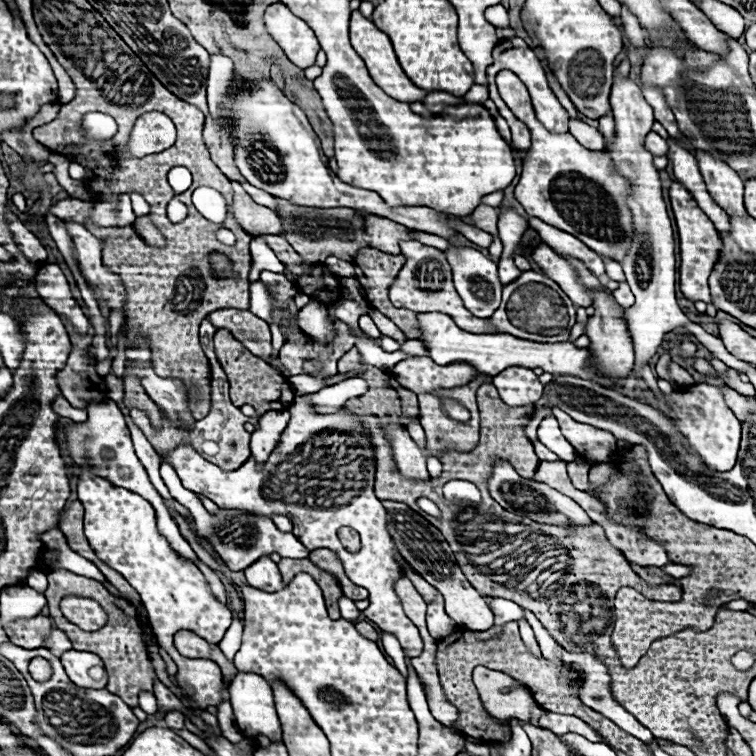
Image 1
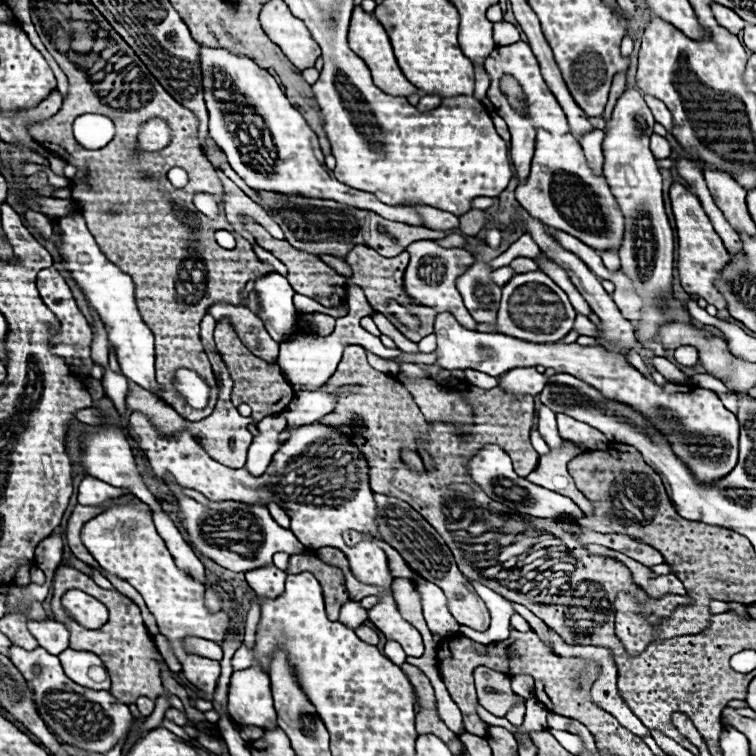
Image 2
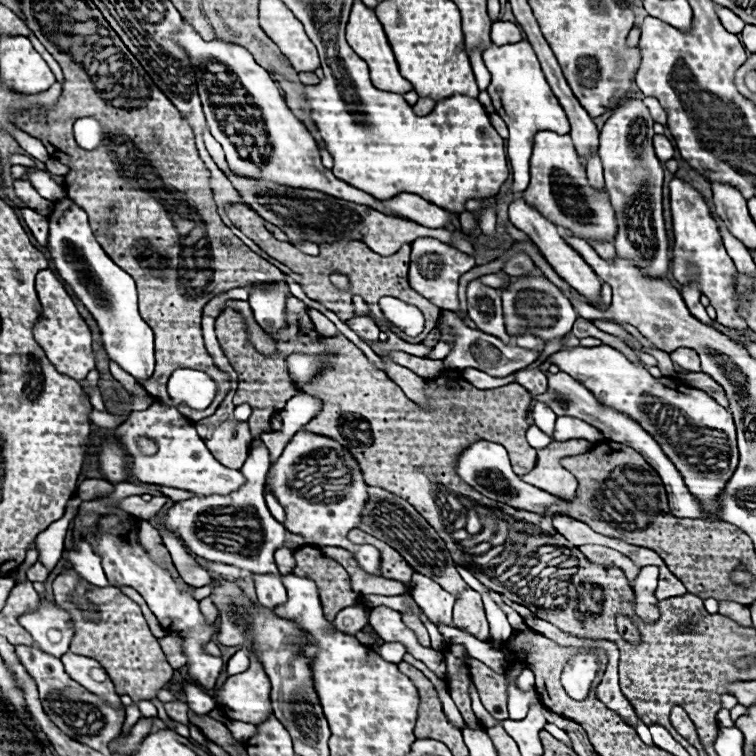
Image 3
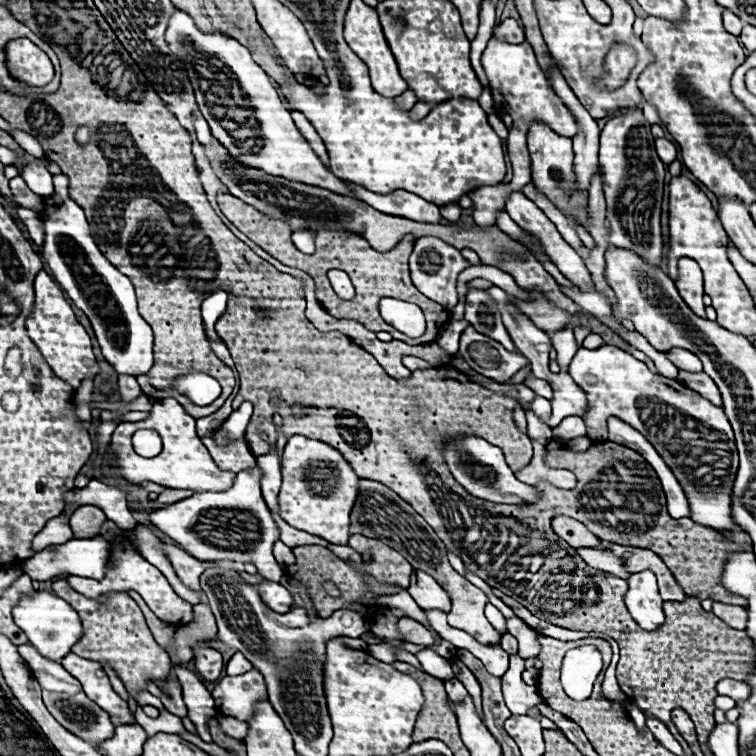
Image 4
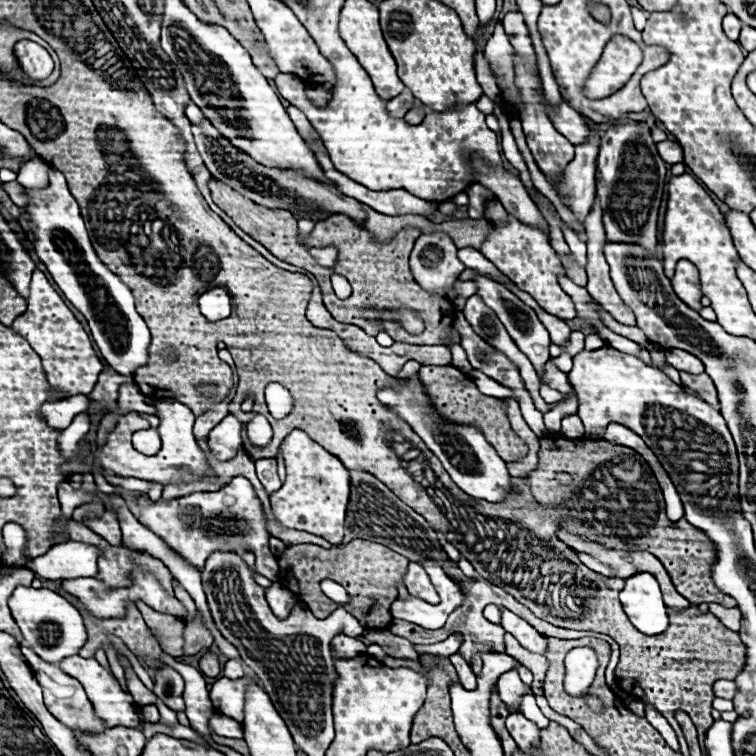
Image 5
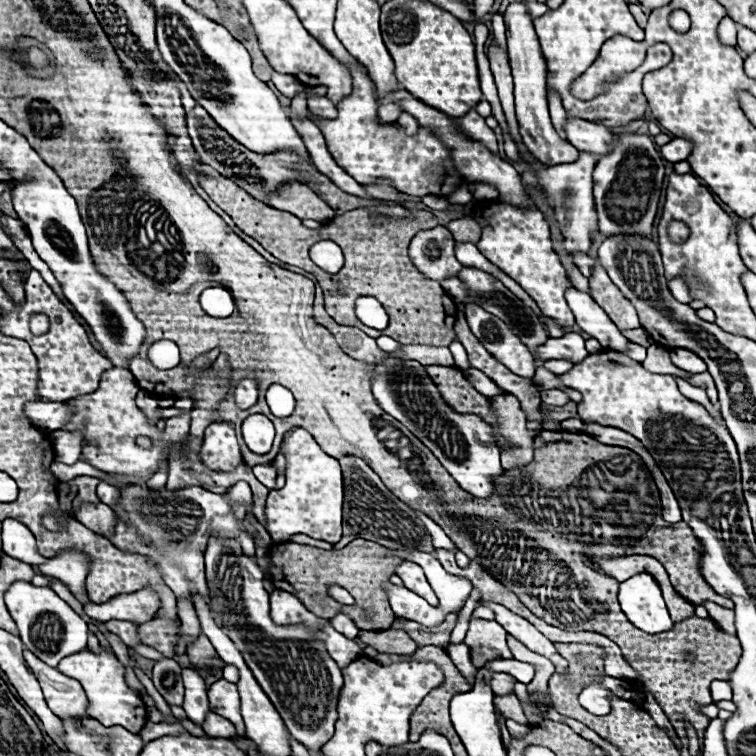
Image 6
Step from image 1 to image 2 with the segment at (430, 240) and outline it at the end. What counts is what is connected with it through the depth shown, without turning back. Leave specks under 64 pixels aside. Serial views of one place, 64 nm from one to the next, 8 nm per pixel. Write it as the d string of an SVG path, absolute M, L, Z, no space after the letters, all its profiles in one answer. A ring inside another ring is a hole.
M450 234L446 238L434 240L444 248L465 248L467 242L460 234Z

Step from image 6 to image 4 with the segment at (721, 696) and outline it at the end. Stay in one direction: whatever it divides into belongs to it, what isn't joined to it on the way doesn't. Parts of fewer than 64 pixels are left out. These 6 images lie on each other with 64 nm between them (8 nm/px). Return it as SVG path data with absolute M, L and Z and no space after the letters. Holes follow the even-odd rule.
M722 680L722 682L718 682L716 690L718 690L718 694L730 696L734 700L746 700L750 696L750 686L740 680Z

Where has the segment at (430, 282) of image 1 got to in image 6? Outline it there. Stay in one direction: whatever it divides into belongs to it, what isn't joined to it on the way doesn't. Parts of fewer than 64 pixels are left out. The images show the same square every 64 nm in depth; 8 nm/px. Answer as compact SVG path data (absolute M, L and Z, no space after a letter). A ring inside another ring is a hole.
M446 226L420 230L410 242L410 258L432 280L444 280L462 268L454 256L454 238Z

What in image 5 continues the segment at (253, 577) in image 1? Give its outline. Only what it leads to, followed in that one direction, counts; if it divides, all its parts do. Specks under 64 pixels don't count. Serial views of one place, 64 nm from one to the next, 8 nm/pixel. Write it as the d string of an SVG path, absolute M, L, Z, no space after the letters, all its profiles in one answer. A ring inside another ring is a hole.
M274 582L270 588L266 588L266 600L268 600L272 612L276 614L276 618L280 618L280 620L288 618L292 608L298 604L296 596L290 590L286 590L284 586L280 586L278 582Z

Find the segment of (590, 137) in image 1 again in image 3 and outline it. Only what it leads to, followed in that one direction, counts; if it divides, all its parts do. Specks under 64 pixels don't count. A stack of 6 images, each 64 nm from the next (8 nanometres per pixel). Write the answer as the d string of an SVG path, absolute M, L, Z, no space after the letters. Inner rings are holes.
M594 154L594 156L588 160L588 168L586 168L586 172L588 172L588 182L590 182L590 186L594 186L596 190L604 188L602 164L600 164L600 158L598 158L598 154Z

